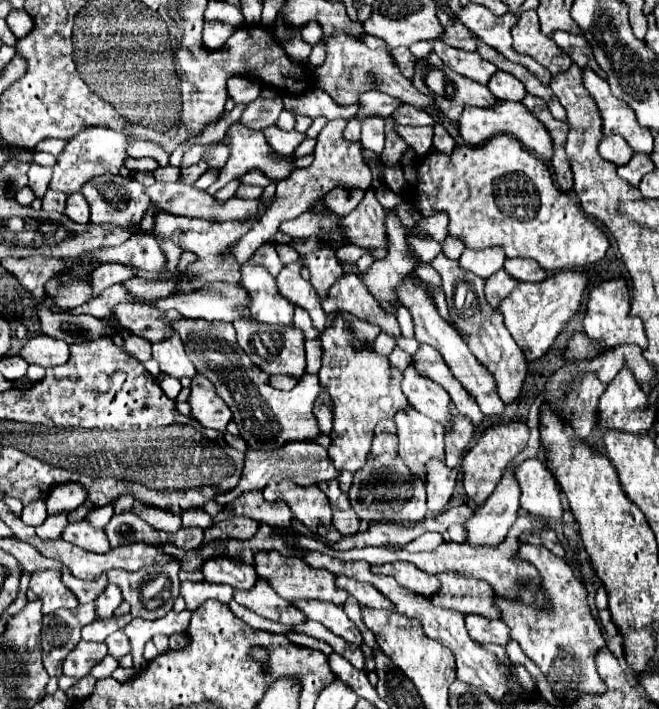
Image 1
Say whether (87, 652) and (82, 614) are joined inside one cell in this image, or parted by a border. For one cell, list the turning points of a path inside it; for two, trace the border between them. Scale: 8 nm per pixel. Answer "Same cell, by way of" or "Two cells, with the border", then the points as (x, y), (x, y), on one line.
Two cells, with the border (62, 674), (62, 666), (67, 655), (82, 640)

